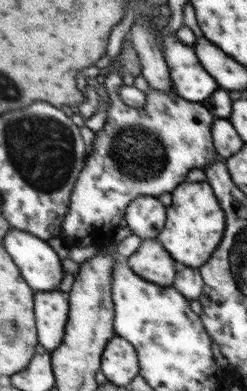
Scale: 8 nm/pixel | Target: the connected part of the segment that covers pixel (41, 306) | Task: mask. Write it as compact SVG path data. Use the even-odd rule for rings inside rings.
M60 289L38 291L35 299L38 341L42 347L53 353L62 345L62 337L66 337L68 301L60 293Z

